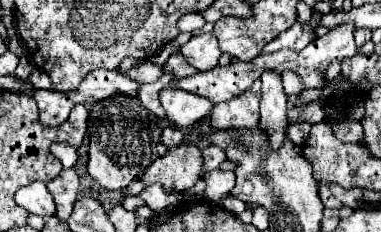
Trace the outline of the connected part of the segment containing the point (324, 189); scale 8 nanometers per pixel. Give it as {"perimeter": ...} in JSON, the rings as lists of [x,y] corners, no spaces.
{"perimeter":[[[318,182],[318,192],[320,192],[320,200],[326,208],[358,208],[358,202],[362,202],[362,192],[360,188],[354,190],[346,190],[342,186],[334,186],[334,184],[326,184],[326,182]]]}

